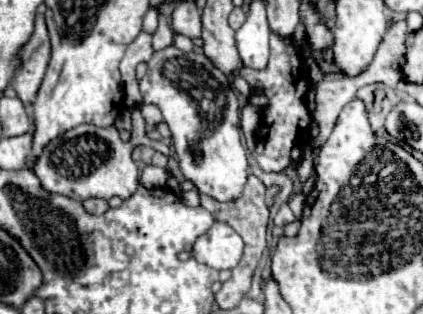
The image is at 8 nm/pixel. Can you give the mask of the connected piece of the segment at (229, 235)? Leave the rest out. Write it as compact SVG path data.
M214 222L212 228L196 240L192 256L214 270L232 270L242 258L242 248L242 238L228 224Z

